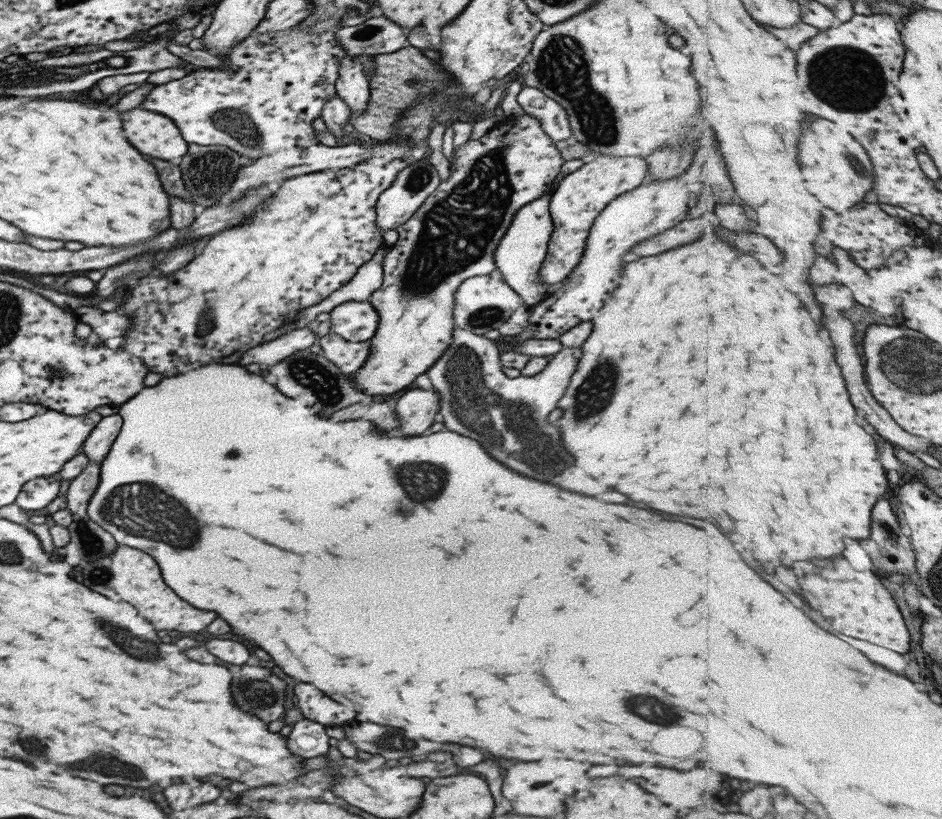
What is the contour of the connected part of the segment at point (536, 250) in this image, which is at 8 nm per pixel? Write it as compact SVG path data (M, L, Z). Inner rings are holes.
M548 192L518 210L494 256L496 268L504 274L509 287L522 297L524 304L529 308L549 297L554 289L554 286L542 282L539 274L547 255L548 241L554 230L549 211L550 198L551 192Z

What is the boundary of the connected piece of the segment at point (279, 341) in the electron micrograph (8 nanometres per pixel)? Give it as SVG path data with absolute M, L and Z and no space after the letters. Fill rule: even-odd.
M304 326L293 329L273 340L260 343L258 346L247 350L238 364L259 364L265 371L267 366L280 362L284 357L296 351L309 349L318 339L314 326Z

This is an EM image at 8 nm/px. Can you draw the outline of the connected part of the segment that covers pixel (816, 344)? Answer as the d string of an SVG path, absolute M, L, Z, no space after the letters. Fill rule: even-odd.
M706 231L706 234L696 242L625 263L619 285L600 310L594 313L591 321L593 324L591 333L581 344L582 356L564 397L557 404L564 414L554 422L562 432L566 450L576 458L576 466L580 466L584 474L592 474L596 482L604 482L612 490L616 488L630 500L644 502L654 510L670 514L696 514L692 518L718 520L722 528L728 528L728 532L732 532L734 542L744 546L742 550L746 552L744 556L748 560L764 562L770 574L774 574L776 568L792 566L798 560L812 560L818 556L828 558L838 556L846 550L844 542L846 538L854 540L871 538L874 506L890 490L888 472L880 462L880 448L876 454L878 442L864 426L858 424L858 410L852 402L848 380L842 372L842 366L838 364L830 334L828 336L824 334L824 328L818 326L818 320L814 318L812 310L806 308L802 298L792 290L788 290L784 280L774 272L770 272L760 260L742 254L736 246L730 244L730 241L726 242L718 231L714 232L714 236L712 232ZM694 358L698 358L698 370L720 370L720 372L694 372Z

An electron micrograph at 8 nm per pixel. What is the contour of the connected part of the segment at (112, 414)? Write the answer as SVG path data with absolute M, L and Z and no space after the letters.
M115 410L104 411L104 416L96 423L81 448L90 461L101 464L122 425L123 418Z

